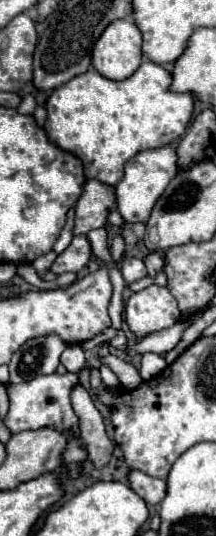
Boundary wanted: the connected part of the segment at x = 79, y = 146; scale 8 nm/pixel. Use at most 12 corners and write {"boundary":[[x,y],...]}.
{"boundary":[[151,61],[51,93],[45,133],[115,187],[127,159],[183,137],[193,95]]}

